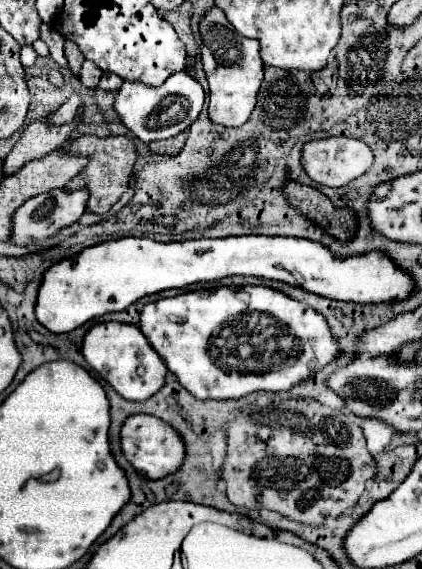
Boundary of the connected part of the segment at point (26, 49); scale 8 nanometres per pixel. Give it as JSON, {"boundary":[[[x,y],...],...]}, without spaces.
{"boundary":[[[31,44],[21,46],[21,64],[23,64],[23,68],[25,68],[25,70],[33,66],[35,58],[37,58],[37,52],[33,50],[33,46],[31,46]]]}

